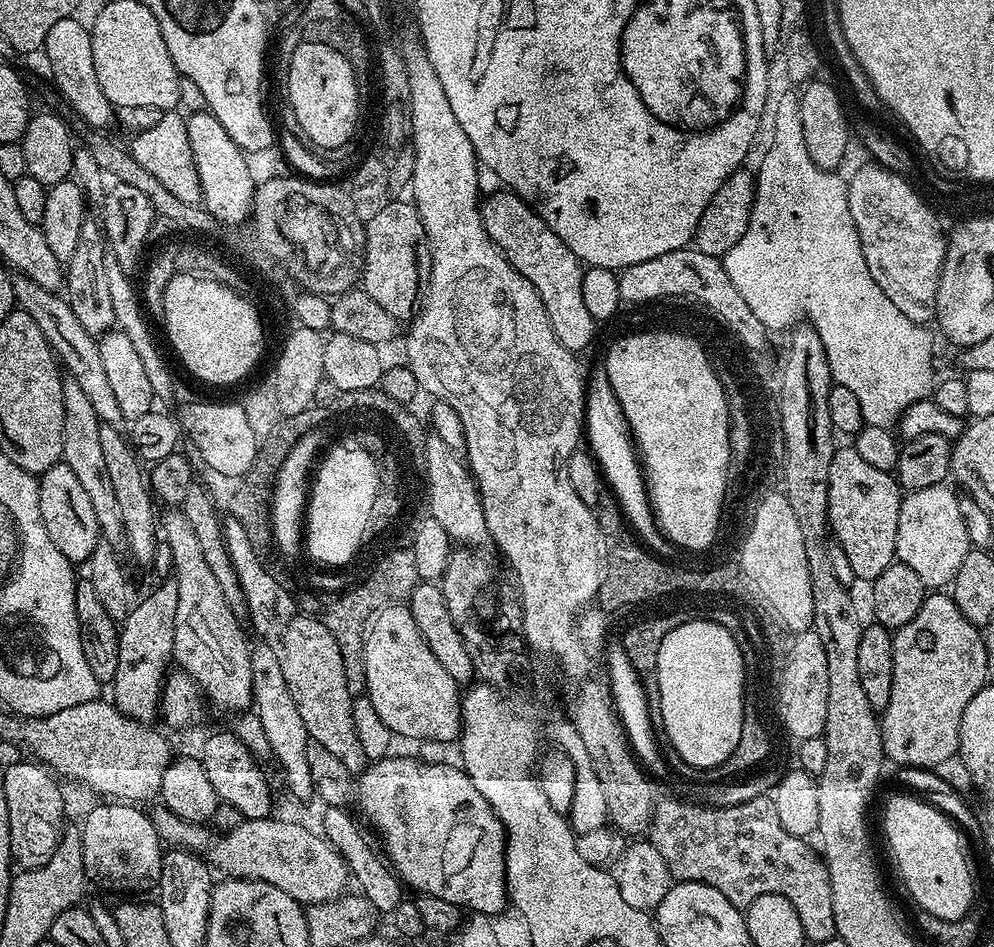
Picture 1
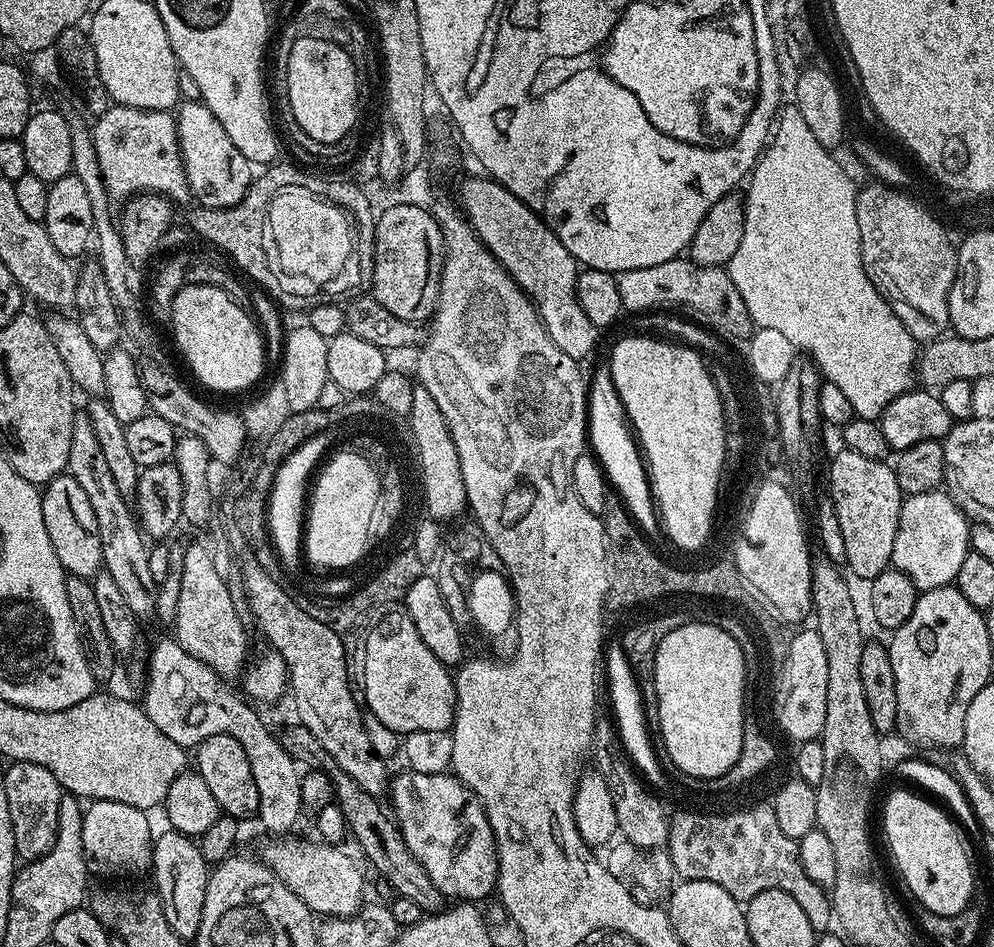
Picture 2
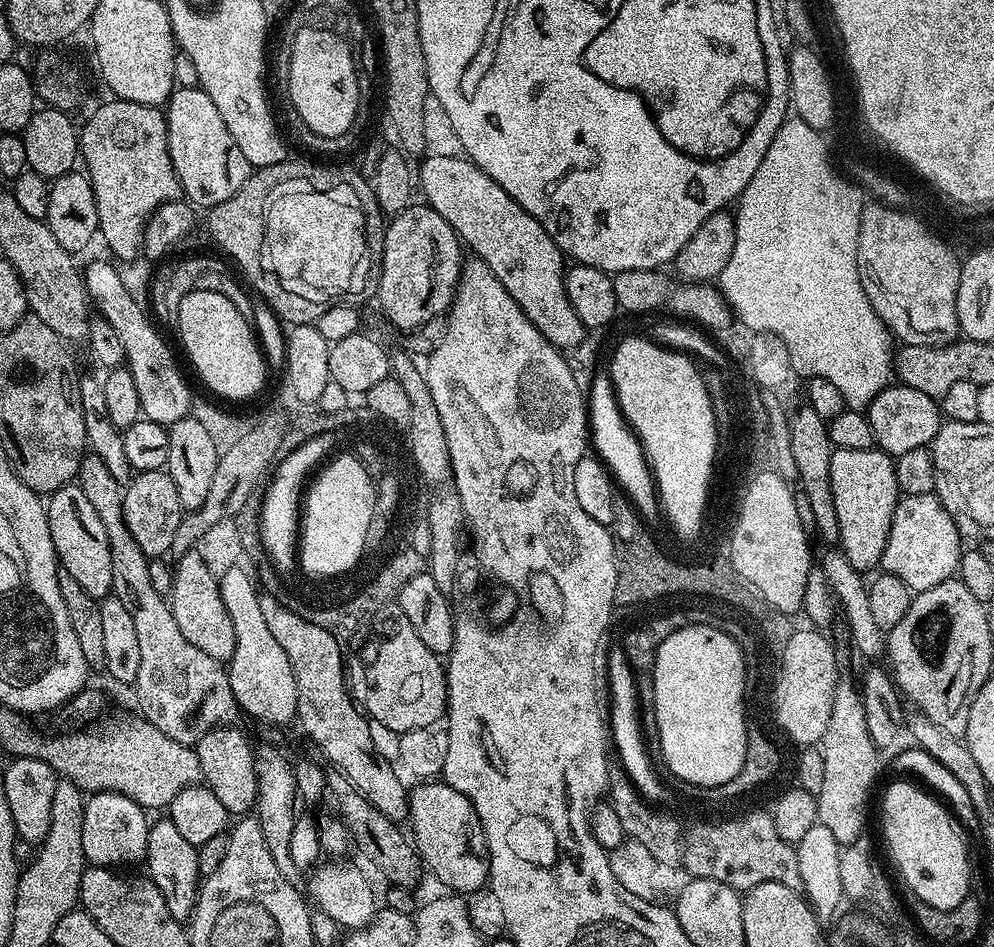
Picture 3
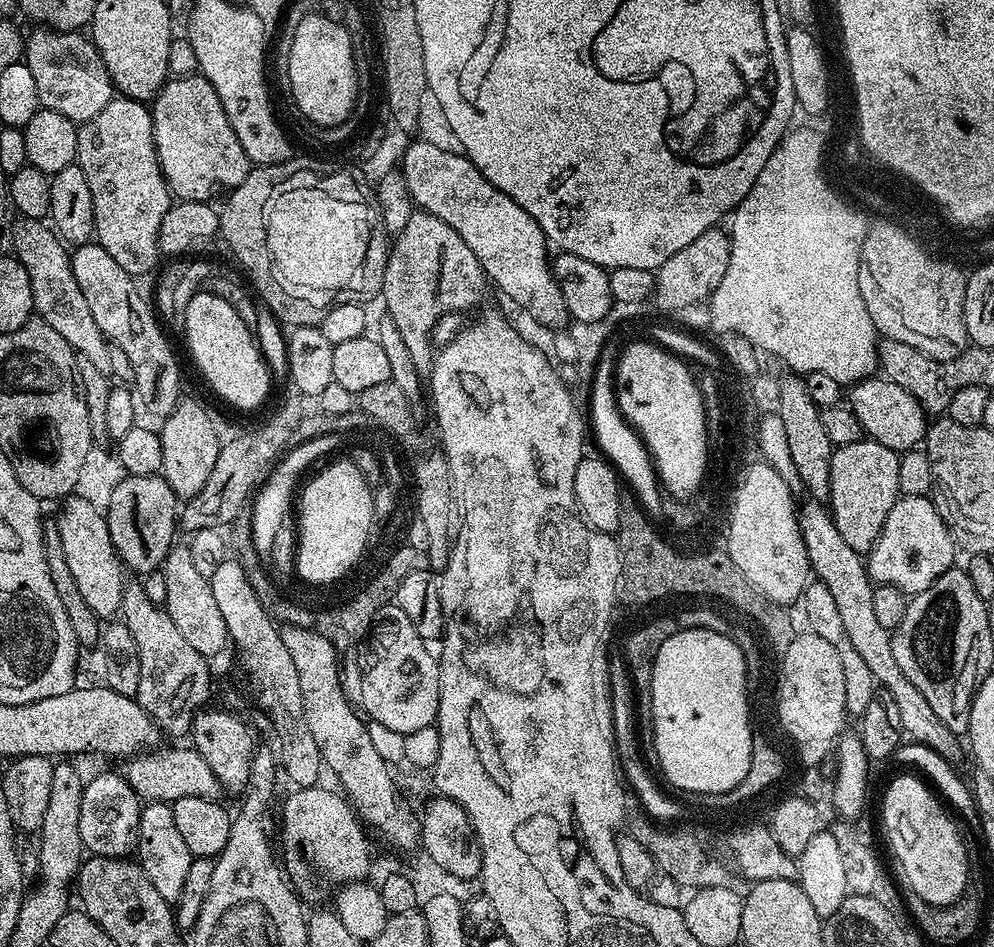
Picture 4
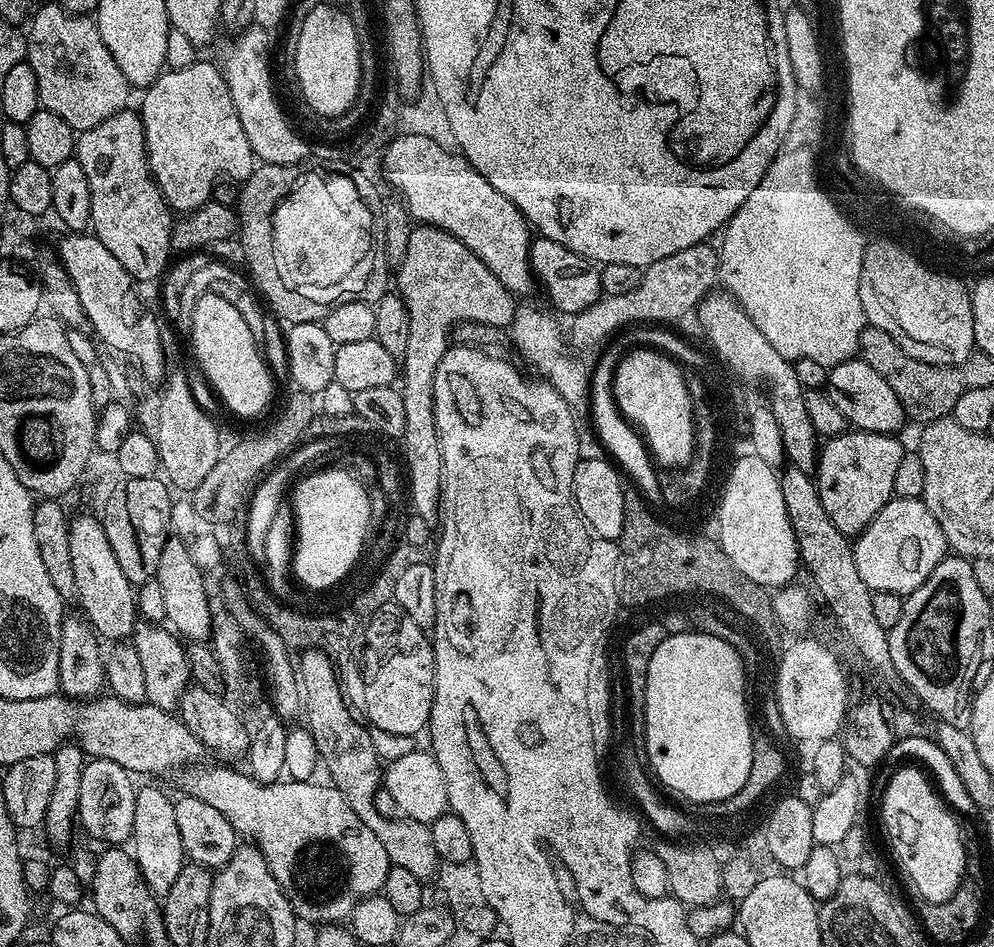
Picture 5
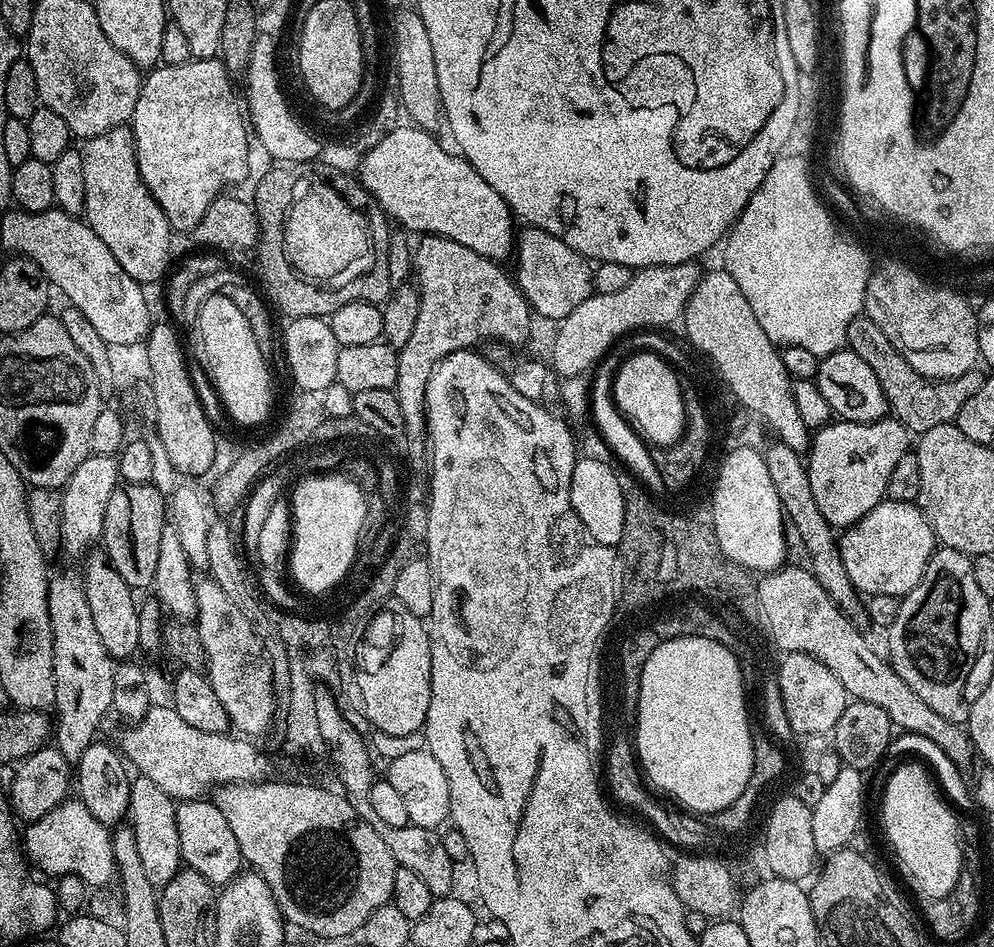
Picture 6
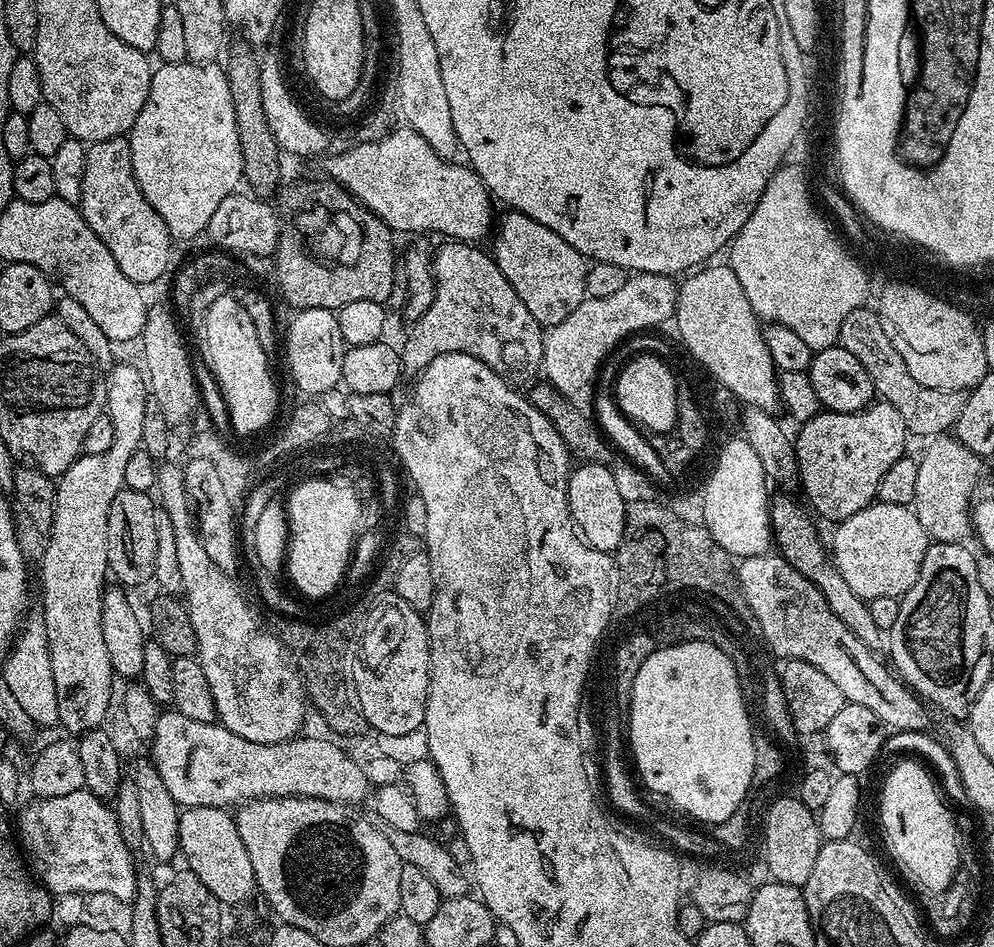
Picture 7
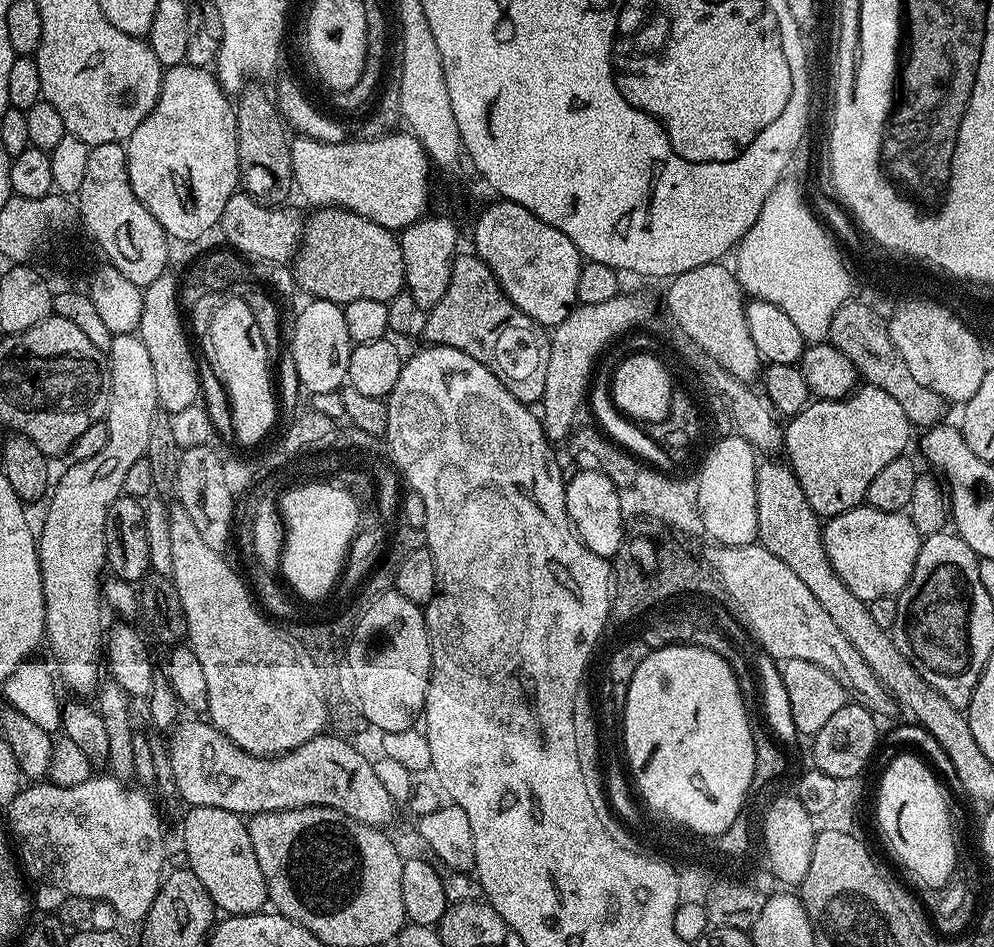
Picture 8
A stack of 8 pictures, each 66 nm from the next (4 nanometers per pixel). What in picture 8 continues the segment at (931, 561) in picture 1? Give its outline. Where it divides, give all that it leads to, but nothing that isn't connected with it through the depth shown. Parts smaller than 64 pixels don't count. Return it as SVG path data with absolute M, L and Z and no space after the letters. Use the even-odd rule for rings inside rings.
M861 506L831 517L823 525L826 554L842 582L865 602L883 596L899 597L918 558L920 531L907 511L887 512Z

